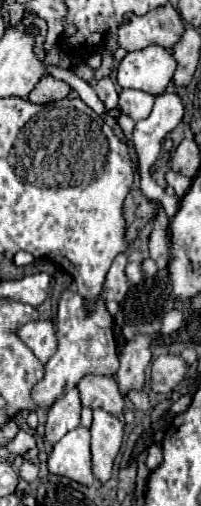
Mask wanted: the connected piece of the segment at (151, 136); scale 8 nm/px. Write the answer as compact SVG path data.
M164 93L164 95L160 95L160 97L156 97L152 113L150 113L146 119L138 121L136 127L134 127L134 147L136 147L136 153L138 153L138 159L140 159L140 167L138 167L140 189L142 189L142 193L144 193L148 199L162 203L168 218L167 233L170 232L169 222L177 212L179 198L176 194L168 195L162 187L158 187L158 185L152 181L152 177L150 177L150 167L156 163L156 159L158 159L158 155L160 155L162 141L168 137L168 133L172 133L172 131L182 123L182 119L184 119L184 103L182 103L182 99L180 99L176 93Z

